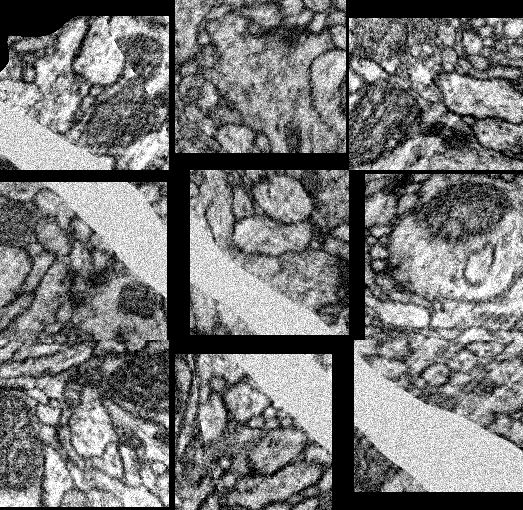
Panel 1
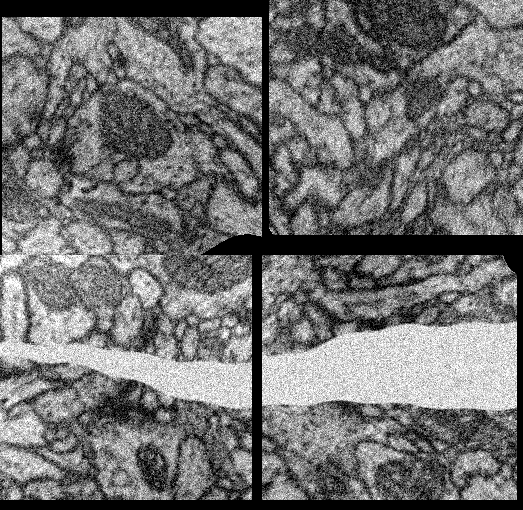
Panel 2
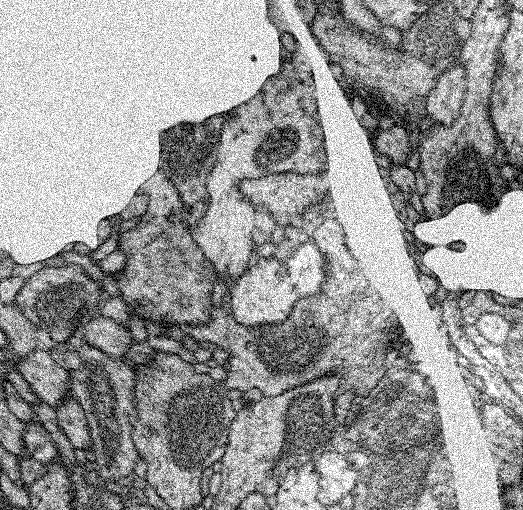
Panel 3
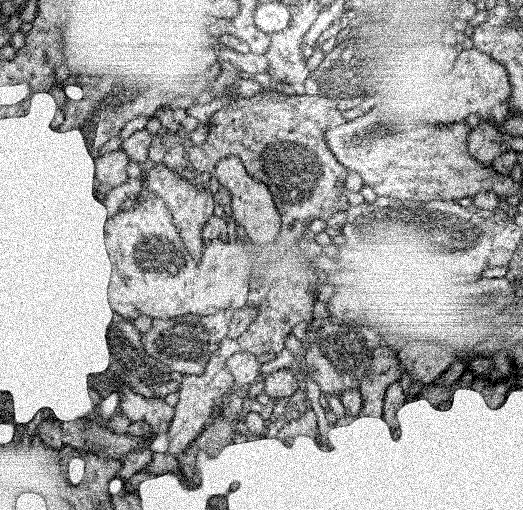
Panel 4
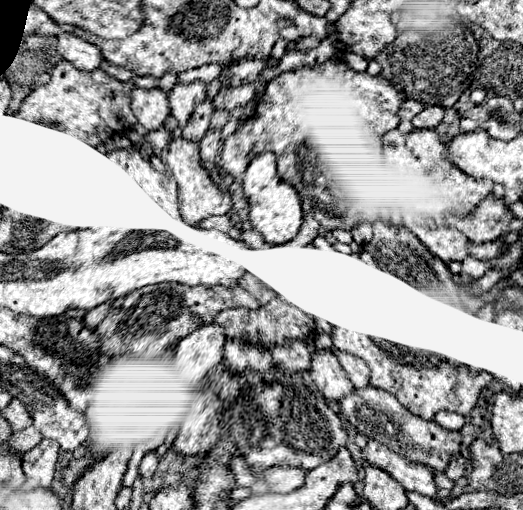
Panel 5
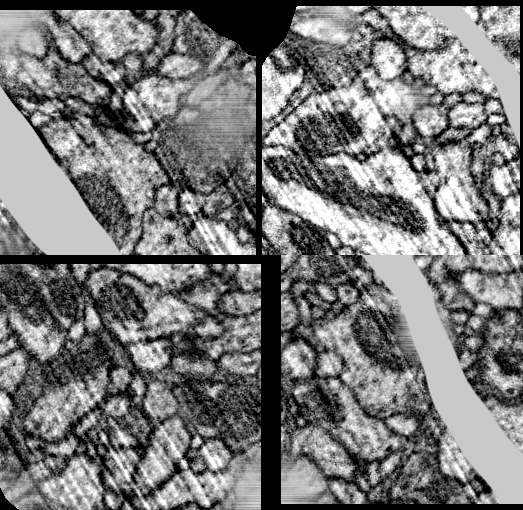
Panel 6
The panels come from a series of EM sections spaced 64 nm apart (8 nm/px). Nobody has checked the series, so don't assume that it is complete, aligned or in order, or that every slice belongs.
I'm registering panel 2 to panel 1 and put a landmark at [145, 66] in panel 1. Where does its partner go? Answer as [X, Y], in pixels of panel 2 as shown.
[241, 271]

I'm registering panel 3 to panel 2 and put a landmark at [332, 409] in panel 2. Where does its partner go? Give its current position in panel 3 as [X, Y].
[386, 324]

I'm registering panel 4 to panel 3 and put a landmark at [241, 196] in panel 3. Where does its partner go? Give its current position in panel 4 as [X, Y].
[206, 269]

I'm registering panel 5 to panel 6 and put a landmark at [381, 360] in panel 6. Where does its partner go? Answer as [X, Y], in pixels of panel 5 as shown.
[403, 354]

